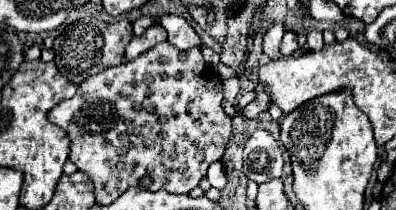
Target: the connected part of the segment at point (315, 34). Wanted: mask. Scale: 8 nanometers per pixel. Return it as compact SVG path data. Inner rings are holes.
M309 28L307 31L307 42L305 49L309 51L319 51L324 47L322 32Z

